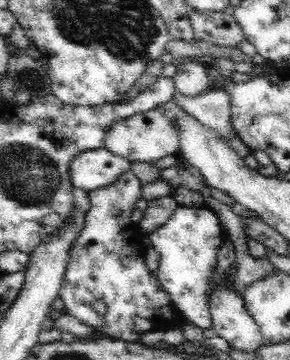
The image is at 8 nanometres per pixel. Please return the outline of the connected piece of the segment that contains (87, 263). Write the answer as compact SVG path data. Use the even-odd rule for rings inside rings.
M126 169L109 185L88 193L90 209L84 218L84 228L80 236L72 244L68 266L59 291L59 297L65 305L65 313L76 319L78 323L88 327L100 337L119 339L133 344L142 344L142 336L147 332L176 329L182 320L180 312L172 305L172 301L156 280L156 276L150 273L144 261L146 248L142 240L145 235L139 231L137 223L133 223L130 219L132 211L136 209L136 202L142 198L142 185L131 169ZM95 300L104 301L106 304L108 310L104 316L95 312L92 306Z

